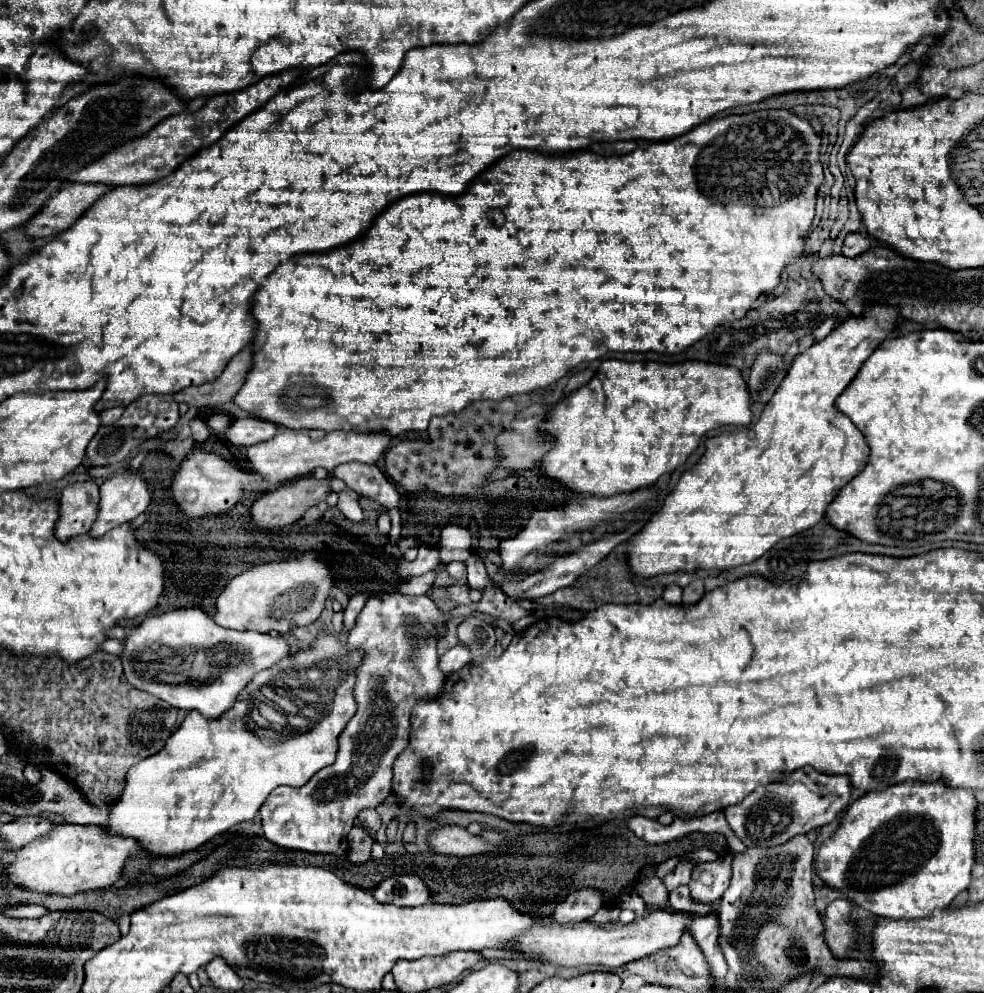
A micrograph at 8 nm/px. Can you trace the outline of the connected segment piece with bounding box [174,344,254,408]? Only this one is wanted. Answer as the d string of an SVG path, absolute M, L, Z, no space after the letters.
M248 344L246 350L238 352L228 362L220 378L216 378L212 384L200 384L200 388L184 388L184 392L174 394L174 399L178 400L178 403L192 404L196 408L214 408L230 402L236 396L236 392L242 388L252 368L252 360L254 360L252 348L254 346Z

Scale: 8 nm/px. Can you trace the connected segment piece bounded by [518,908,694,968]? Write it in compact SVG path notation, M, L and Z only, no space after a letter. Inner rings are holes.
M672 908L650 910L648 916L642 916L630 924L594 924L582 922L572 926L536 926L520 938L518 950L526 952L532 960L552 962L556 966L580 966L580 964L602 964L608 968L624 966L632 960L640 960L652 952L672 948L680 942L684 928L688 928L694 914L676 912Z

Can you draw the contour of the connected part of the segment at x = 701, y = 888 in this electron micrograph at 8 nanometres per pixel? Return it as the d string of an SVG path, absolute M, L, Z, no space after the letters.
M722 856L714 862L696 866L690 880L690 894L694 900L714 904L722 898L732 876L732 856Z

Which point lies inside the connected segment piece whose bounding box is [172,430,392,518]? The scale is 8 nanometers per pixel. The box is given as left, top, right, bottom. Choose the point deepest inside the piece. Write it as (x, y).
(206, 484)

